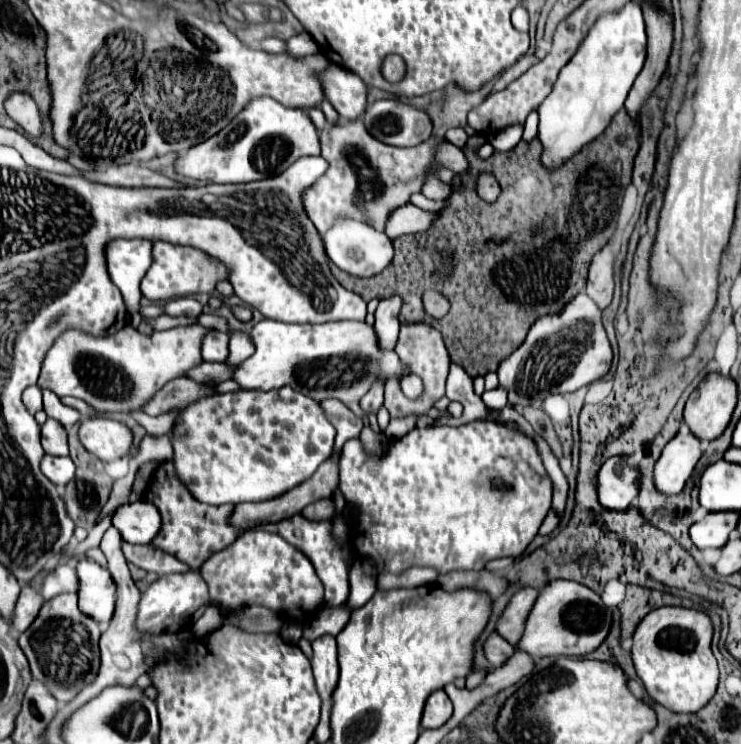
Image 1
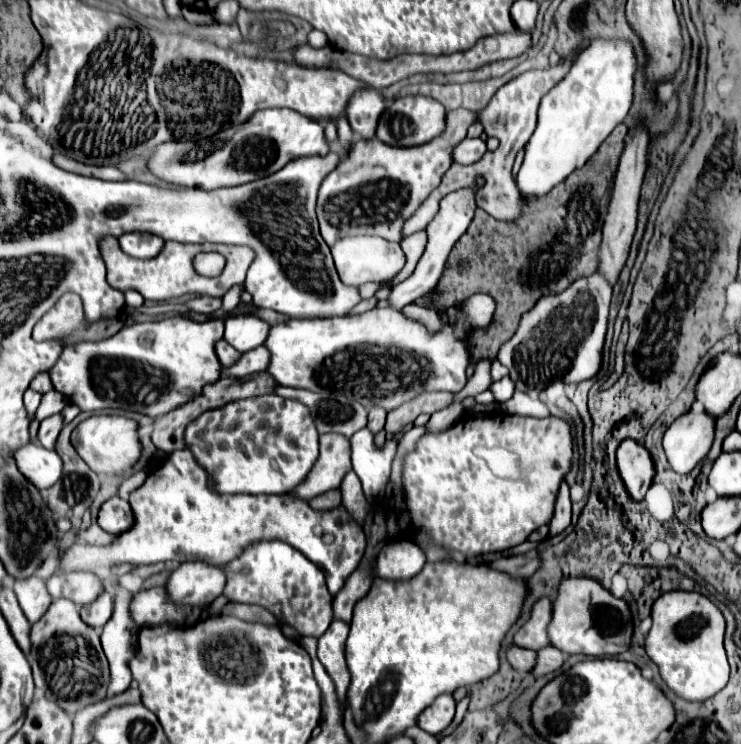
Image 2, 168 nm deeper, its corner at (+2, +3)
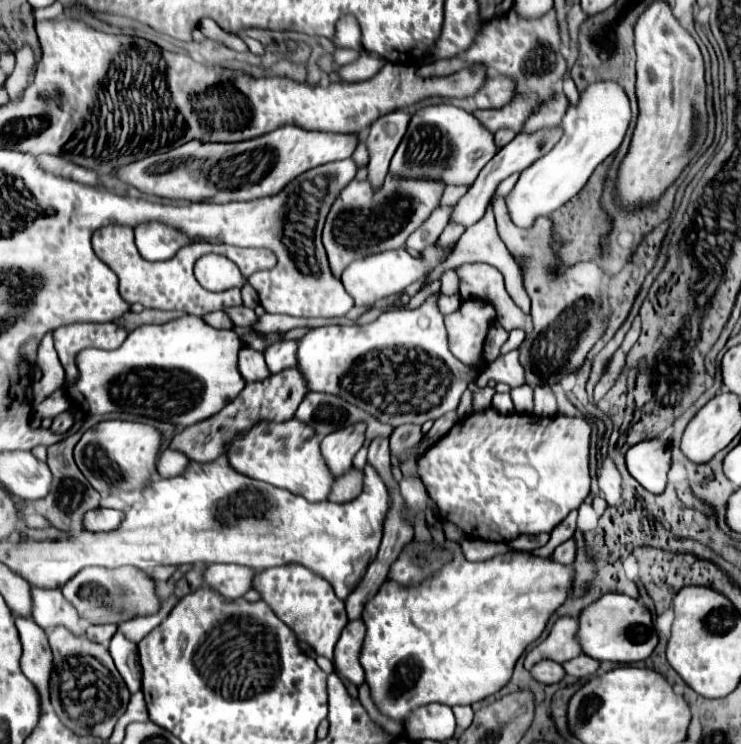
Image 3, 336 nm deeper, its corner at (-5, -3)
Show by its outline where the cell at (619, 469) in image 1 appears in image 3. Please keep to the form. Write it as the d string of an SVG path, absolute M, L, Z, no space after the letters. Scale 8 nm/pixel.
M645 440L629 448L627 470L651 494L661 494L671 464L671 440Z

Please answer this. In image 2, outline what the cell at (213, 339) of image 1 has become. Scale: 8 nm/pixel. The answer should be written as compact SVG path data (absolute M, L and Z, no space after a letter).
M218 340L218 342L216 342L216 356L218 356L218 360L220 360L222 366L234 364L238 354L240 354L240 352L236 352L226 340Z

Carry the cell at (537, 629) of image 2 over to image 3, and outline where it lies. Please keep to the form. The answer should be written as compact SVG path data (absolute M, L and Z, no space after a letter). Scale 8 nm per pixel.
M559 618L549 636L537 646L533 648L527 656L525 656L525 668L531 670L533 664L537 664L539 660L553 660L553 662L567 662L577 658L579 654L583 654L583 648L577 640L577 632L579 632L579 620L577 618Z

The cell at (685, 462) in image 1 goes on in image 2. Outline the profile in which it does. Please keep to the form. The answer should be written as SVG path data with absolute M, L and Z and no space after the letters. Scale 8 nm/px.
M694 404L664 434L662 446L670 468L676 474L688 474L710 450L714 440L714 420Z

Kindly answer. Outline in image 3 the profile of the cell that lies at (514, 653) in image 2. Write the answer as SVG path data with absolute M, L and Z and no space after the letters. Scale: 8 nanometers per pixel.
M543 660L543 662L537 662L537 664L531 668L531 674L533 674L541 684L555 684L555 682L563 680L565 670L563 670L563 666L557 664L557 662Z

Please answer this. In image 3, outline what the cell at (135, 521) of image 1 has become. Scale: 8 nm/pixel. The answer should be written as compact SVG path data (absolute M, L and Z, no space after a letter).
M95 508L85 514L83 528L89 532L107 532L107 530L115 530L121 520L123 520L123 512L119 510Z

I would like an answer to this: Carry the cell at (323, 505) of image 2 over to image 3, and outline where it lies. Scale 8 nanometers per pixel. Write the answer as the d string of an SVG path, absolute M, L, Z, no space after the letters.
M351 468L347 474L335 480L335 486L329 494L331 502L349 502L361 494L363 488L363 472Z

